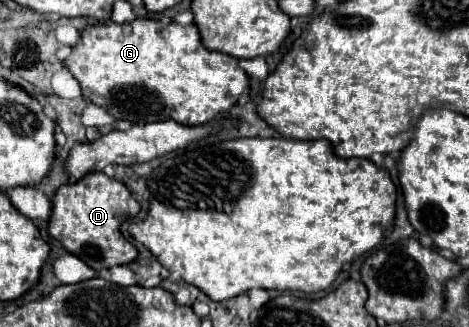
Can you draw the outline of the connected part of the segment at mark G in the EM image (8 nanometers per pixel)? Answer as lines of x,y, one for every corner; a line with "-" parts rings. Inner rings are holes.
136,18
128,24
102,22
86,26
80,32
80,40
72,46
70,56
64,60
64,66
80,82
86,100
106,108
116,120
128,120
132,124
162,122
164,118
190,126
208,124
236,106
242,92
248,92
248,76
238,66
238,60
222,52
206,50
194,24
180,26
170,22
168,26
162,26
160,20
152,18

